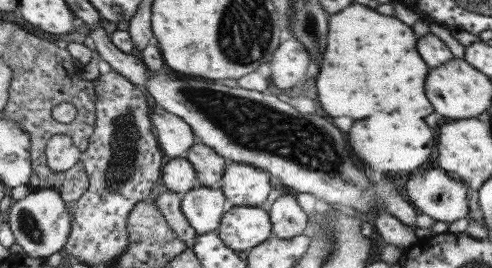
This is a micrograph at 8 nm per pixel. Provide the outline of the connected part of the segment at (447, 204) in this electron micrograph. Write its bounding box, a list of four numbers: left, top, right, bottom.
[407,169,468,223]

